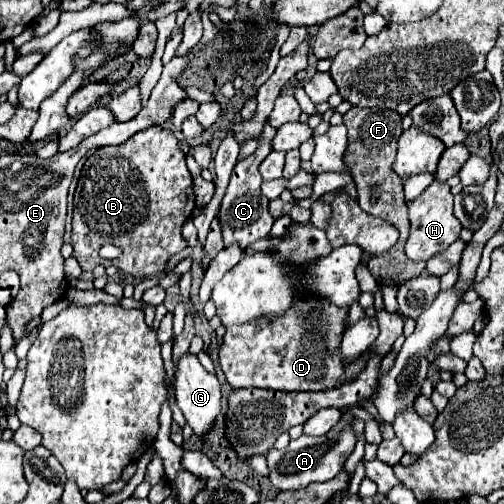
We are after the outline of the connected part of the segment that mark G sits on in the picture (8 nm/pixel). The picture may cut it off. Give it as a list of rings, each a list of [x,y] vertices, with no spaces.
[[[187,354],[179,360],[179,374],[177,374],[177,382],[175,382],[175,398],[177,398],[177,406],[181,408],[181,412],[187,418],[187,424],[193,428],[193,434],[203,440],[215,426],[215,420],[221,412],[221,384],[217,380],[215,374],[209,374],[195,356]]]

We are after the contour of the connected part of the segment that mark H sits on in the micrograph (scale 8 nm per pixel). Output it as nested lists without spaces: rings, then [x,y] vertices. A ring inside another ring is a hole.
[[[431,182],[423,194],[407,204],[409,206],[409,220],[411,220],[411,230],[409,230],[409,238],[405,244],[405,254],[407,258],[415,260],[415,262],[427,262],[433,256],[445,252],[457,238],[459,232],[463,230],[461,222],[457,220],[457,216],[453,214],[453,194],[447,182]]]

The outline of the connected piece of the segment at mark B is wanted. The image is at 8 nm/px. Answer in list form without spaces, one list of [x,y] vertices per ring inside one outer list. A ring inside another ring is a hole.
[[[149,126],[119,146],[97,148],[83,164],[73,206],[73,258],[89,272],[95,266],[115,264],[133,278],[161,274],[167,270],[169,258],[187,248],[181,228],[193,208],[193,178],[177,138],[169,128]],[[135,188],[143,194],[143,204],[135,202]],[[107,242],[123,248],[123,254],[115,260],[103,260],[99,248]]]

